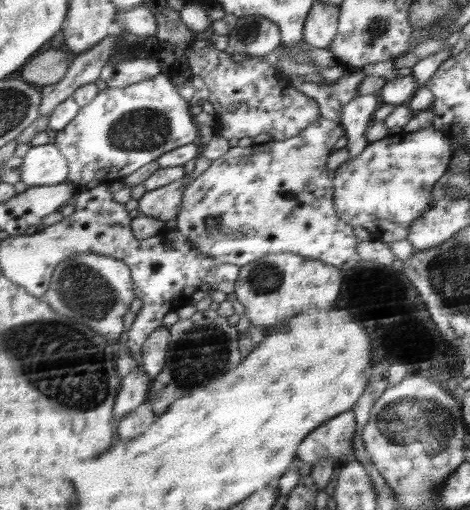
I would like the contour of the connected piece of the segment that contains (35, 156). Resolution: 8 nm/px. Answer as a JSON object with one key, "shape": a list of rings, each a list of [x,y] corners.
{"shape":[[[53,143],[32,146],[23,164],[23,181],[29,186],[54,186],[68,181],[70,163],[65,152]]]}

